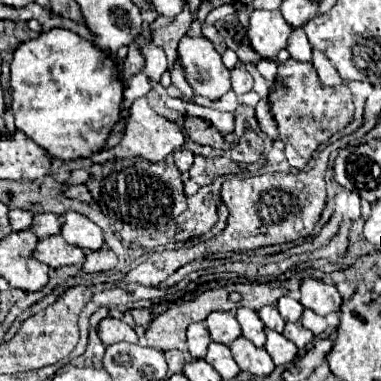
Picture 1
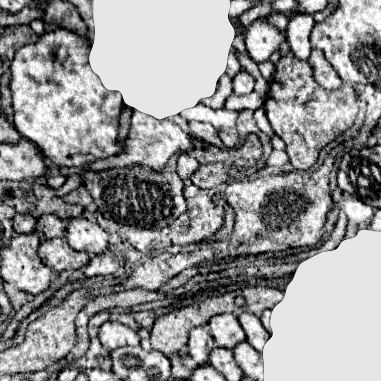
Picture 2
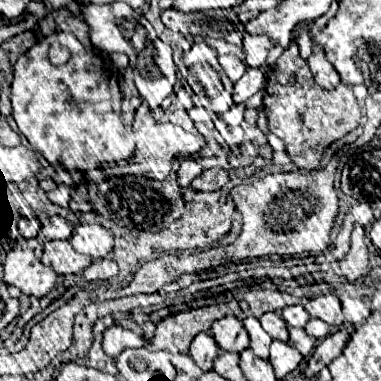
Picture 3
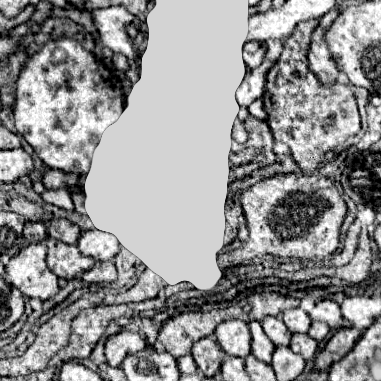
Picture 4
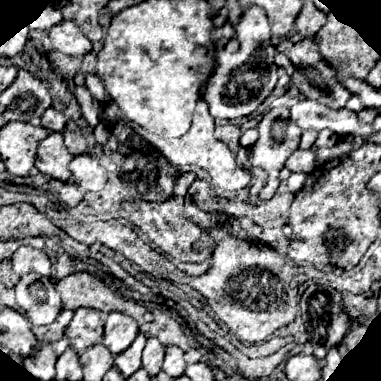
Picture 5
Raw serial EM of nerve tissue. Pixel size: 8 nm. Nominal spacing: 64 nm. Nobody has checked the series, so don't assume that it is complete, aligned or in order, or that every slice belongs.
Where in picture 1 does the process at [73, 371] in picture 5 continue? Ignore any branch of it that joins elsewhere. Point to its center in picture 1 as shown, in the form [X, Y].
[203, 376]

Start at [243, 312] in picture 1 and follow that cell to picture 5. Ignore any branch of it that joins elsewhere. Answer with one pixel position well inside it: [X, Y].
[127, 363]

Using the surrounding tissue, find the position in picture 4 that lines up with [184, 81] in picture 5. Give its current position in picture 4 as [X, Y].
[109, 116]

